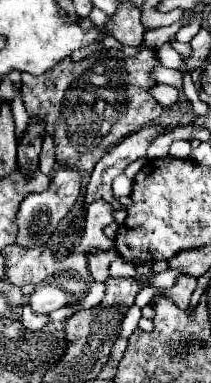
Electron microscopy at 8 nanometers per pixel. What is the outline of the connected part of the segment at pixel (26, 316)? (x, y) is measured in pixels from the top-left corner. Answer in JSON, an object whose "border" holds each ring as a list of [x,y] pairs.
{"border":[[[25,305],[25,307],[21,309],[21,325],[23,325],[27,331],[37,331],[37,329],[41,329],[47,321],[49,321],[47,315],[33,315],[33,313],[29,311],[29,305]]]}

